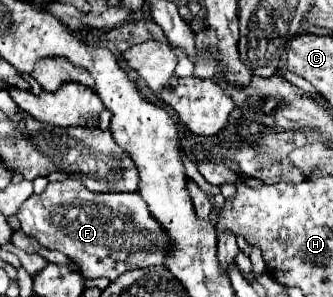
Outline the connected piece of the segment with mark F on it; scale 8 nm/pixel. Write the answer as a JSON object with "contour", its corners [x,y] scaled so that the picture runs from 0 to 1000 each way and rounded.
{"contour":[[[201,603],[183,616],[147,616],[123,657],[93,657],[51,710],[51,731],[75,791],[111,805],[141,838],[195,852],[219,886],[231,886],[255,939],[321,933],[339,946],[393,906],[489,892],[489,872],[502,859],[508,805],[477,751],[447,724],[441,690],[417,650],[279,650],[243,609]]]}

